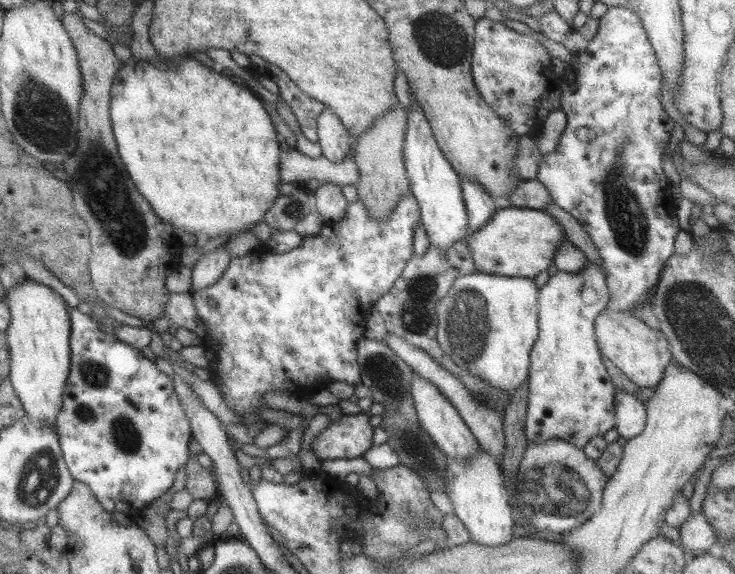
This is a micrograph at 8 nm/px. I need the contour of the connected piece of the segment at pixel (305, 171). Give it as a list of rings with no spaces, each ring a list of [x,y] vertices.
[[[290,149],[281,157],[281,177],[284,183],[295,185],[306,184],[309,180],[320,183],[332,183],[339,187],[356,185],[359,181],[360,169],[354,156],[350,153],[344,162],[334,164],[323,155],[311,158],[298,149]]]

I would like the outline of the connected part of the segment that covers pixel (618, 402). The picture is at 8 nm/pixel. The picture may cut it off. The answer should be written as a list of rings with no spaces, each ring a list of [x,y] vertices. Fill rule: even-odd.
[[[616,389],[614,393],[616,409],[615,427],[619,436],[625,439],[639,435],[647,423],[647,408],[635,395],[622,389]]]

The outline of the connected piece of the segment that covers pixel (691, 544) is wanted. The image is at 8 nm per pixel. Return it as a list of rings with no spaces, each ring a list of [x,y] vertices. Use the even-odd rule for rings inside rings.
[[[701,512],[690,514],[677,535],[680,536],[681,549],[686,557],[691,553],[701,554],[704,550],[717,549],[716,533]]]

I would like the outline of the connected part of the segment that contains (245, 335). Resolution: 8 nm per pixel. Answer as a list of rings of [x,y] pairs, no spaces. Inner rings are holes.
[[[410,193],[398,201],[398,206],[392,211],[390,216],[384,220],[373,220],[367,215],[366,207],[363,202],[358,199],[349,203],[348,210],[344,220],[340,222],[329,222],[325,225],[322,232],[312,236],[305,236],[301,245],[296,249],[282,254],[274,254],[266,252],[266,254],[258,252],[250,252],[248,255],[231,258],[228,268],[221,274],[220,280],[212,286],[207,286],[202,290],[193,291],[194,308],[197,316],[204,323],[206,332],[207,348],[214,354],[215,360],[212,370],[215,381],[222,383],[222,388],[219,389],[226,406],[240,415],[241,423],[246,426],[252,426],[262,422],[258,416],[258,410],[262,409],[262,399],[266,392],[284,392],[285,390],[293,391],[295,394],[302,394],[302,387],[312,388],[318,382],[328,383],[328,381],[345,382],[349,385],[357,386],[360,383],[361,374],[358,364],[358,340],[364,337],[365,334],[365,316],[368,315],[374,308],[375,302],[385,295],[394,282],[404,270],[408,259],[413,255],[413,232],[417,222],[421,220],[421,212],[416,197]]]

